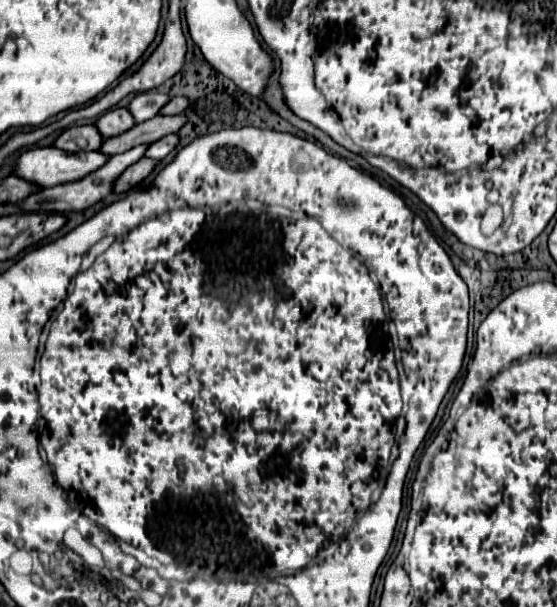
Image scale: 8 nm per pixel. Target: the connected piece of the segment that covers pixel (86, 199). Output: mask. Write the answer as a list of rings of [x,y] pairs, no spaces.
[[[141,144],[141,146],[135,146],[123,154],[117,154],[117,156],[111,156],[109,162],[99,168],[97,172],[85,176],[83,180],[77,180],[77,182],[69,182],[69,184],[61,184],[61,186],[55,186],[55,188],[43,188],[41,192],[29,196],[27,200],[21,202],[21,208],[25,212],[73,212],[73,210],[85,210],[89,206],[95,206],[97,202],[101,202],[103,198],[107,198],[111,192],[111,184],[115,184],[115,176],[119,176],[119,172],[125,172],[125,168],[129,168],[131,164],[135,164],[137,160],[143,158],[143,152],[147,152],[147,144]]]

